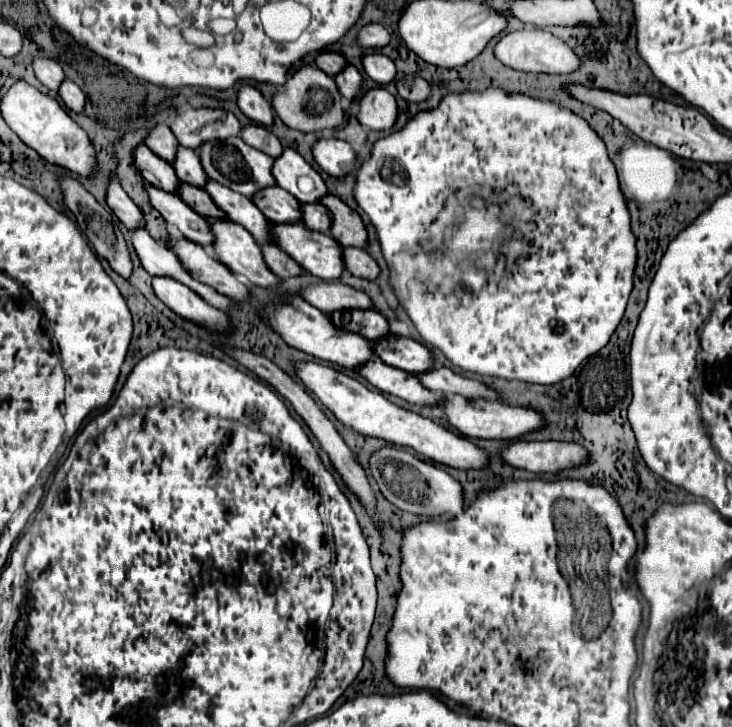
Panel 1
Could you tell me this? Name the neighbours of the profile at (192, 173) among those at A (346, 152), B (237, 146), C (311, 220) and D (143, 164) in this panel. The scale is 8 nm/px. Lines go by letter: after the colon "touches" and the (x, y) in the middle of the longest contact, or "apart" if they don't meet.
A: apart
B: touches (202, 165)
C: apart
D: touches (175, 173)

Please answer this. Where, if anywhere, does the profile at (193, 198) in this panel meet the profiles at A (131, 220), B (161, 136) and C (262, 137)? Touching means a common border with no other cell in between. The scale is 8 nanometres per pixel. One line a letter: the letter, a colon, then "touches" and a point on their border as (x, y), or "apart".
A: apart
B: apart
C: apart

